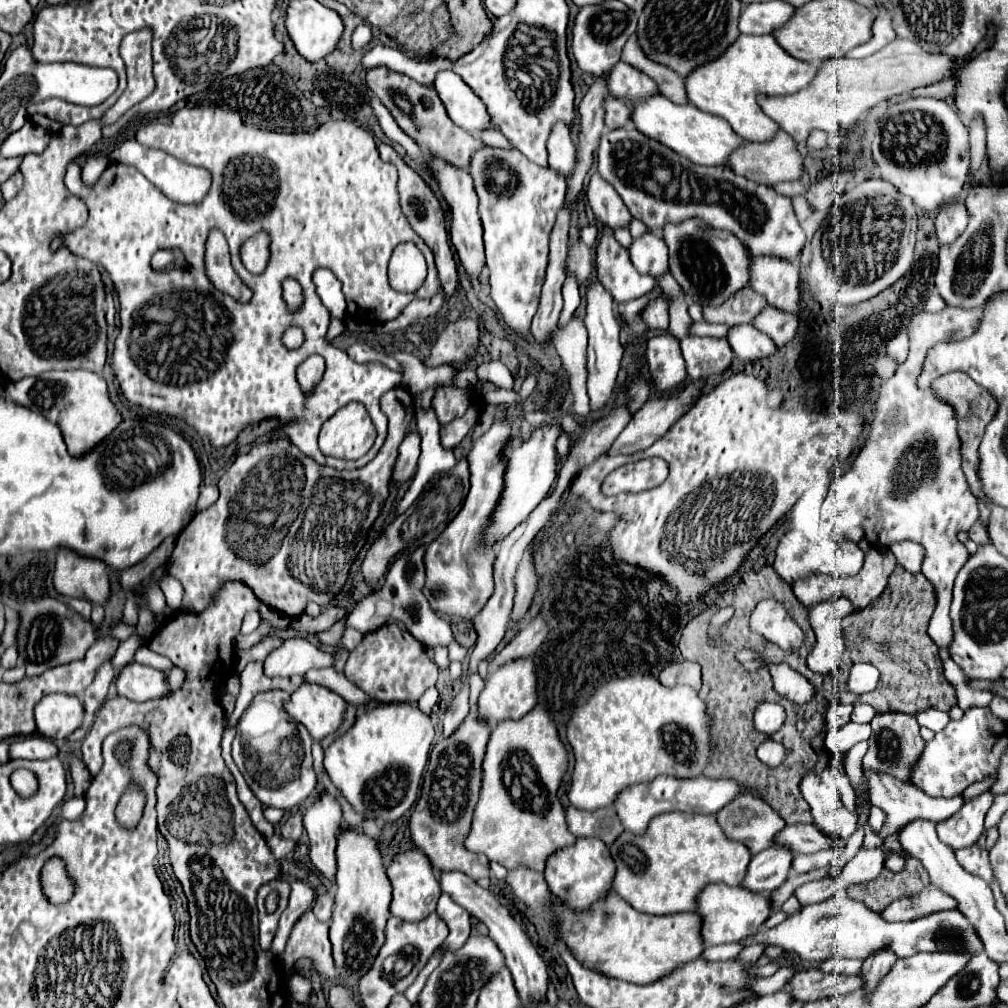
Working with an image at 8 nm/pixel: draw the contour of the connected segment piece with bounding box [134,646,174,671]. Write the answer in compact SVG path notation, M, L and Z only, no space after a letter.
M148 646L140 647L135 653L134 660L162 671L169 671L174 666L168 658L153 652Z

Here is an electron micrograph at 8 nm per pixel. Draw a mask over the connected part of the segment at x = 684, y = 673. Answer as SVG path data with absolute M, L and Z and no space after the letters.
M675 662L669 664L661 672L661 682L665 686L675 686L675 684L689 684L693 688L701 688L701 666L697 662Z

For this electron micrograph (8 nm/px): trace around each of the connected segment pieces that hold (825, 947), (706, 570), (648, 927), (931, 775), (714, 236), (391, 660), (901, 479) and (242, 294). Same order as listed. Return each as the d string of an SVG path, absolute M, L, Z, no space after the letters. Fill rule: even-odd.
M843 892L831 898L805 906L799 914L793 914L775 928L763 928L759 934L743 940L745 946L753 942L765 942L771 946L783 946L787 952L797 952L807 962L823 962L831 956L865 960L879 948L891 948L899 958L913 956L915 952L971 952L971 956L983 952L983 942L975 936L971 922L955 908L945 912L933 912L911 922L887 922L877 912L869 910L863 902L849 898Z
M733 374L717 384L709 394L703 394L697 404L693 404L693 408L683 414L653 446L631 456L601 456L597 462L583 468L569 488L571 494L585 496L591 508L621 514L621 520L609 534L615 558L647 568L649 572L659 572L663 580L675 586L677 598L687 604L693 604L703 592L733 574L763 532L767 532L801 498L805 490L815 488L816 503L821 503L828 491L831 468L847 460L863 430L863 416L855 412L827 416L809 412L803 404L797 404L795 410L773 410L767 406L765 398L767 386L759 378L751 374ZM651 456L659 456L669 462L669 476L661 486L639 494L601 496L599 486L609 472L627 462L637 462Z
M611 892L605 900L599 900L587 912L571 912L571 908L565 908L559 902L555 902L553 912L559 940L563 940L583 966L625 982L651 984L671 974L677 966L697 960L703 954L703 918L699 912L649 916L637 912L615 892Z
M989 708L967 710L959 722L949 722L939 734L935 734L931 742L925 744L925 750L921 752L919 760L913 764L909 782L915 788L927 792L929 796L951 798L951 796L961 794L973 782L979 782L987 776L995 776L999 768L999 758L1007 746L995 746L995 740L1003 736L1005 732L997 734L993 732L993 728L1005 730L1007 726L1003 722L999 724L997 720L993 722Z
M691 218L683 224L667 224L663 228L663 240L669 246L669 270L693 302L701 306L717 306L733 296L739 288L749 286L749 252L731 232L713 230L701 220Z
M389 622L379 630L365 634L361 644L349 654L343 672L353 684L385 704L417 702L429 686L435 686L439 676L439 668L429 658L427 648L395 622Z
M981 306L963 310L963 308L951 308L937 314L919 312L915 314L907 324L909 334L909 356L907 360L895 370L895 374L885 380L879 386L879 394L875 400L875 416L869 420L869 436L865 444L861 446L859 454L851 462L849 470L837 476L831 482L831 492L827 496L827 502L831 502L831 510L837 514L849 512L859 514L859 524L865 530L865 538L869 544L875 546L875 540L879 544L895 542L895 540L913 540L919 542L925 550L923 554L923 576L935 586L937 592L937 604L935 612L929 622L929 636L935 640L937 646L947 646L953 640L953 628L951 628L951 616L949 606L953 598L953 582L957 572L963 568L963 564L969 558L967 548L957 540L959 530L969 530L971 524L977 520L979 510L975 504L975 496L967 488L967 480L961 470L961 456L959 456L959 436L957 436L957 420L955 412L949 404L937 400L931 390L919 390L915 380L921 374L923 358L927 350L937 342L949 342L949 340L963 340L971 336L979 324L981 318Z
M213 230L207 238L207 274L211 282L215 284L217 290L233 296L239 302L249 302L251 300L251 290L245 288L243 280L235 274L231 260L229 260L229 250L225 236L219 230Z

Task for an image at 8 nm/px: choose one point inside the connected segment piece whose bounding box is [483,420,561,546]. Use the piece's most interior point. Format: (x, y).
(531, 471)

